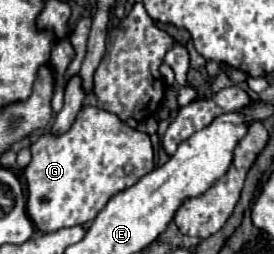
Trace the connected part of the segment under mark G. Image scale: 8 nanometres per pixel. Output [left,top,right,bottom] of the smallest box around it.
[25,105,153,233]

